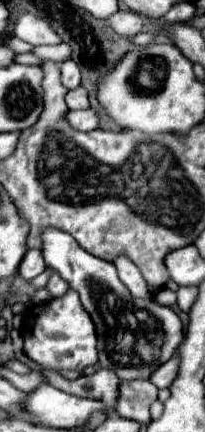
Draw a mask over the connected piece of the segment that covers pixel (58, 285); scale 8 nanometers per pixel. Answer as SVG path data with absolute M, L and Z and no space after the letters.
M53 274L49 278L49 282L47 282L47 290L51 292L51 296L61 296L61 294L65 294L69 290L69 286L65 284L65 280L61 280L61 276Z

